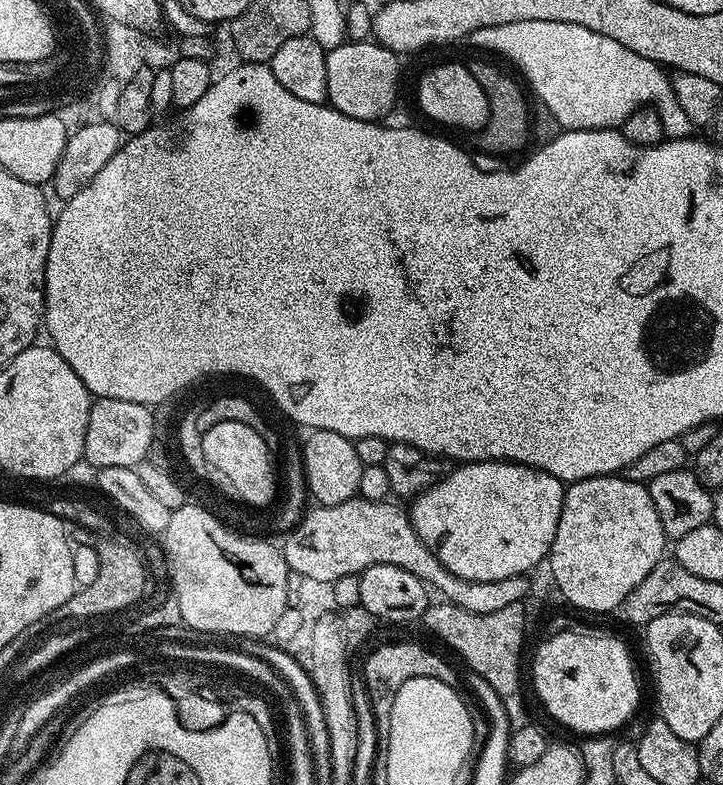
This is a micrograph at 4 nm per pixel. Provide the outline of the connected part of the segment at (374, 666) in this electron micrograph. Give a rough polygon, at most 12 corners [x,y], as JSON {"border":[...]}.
{"border":[[384,644],[364,660],[377,741],[398,690],[415,676],[455,685],[458,672],[420,644]]}

